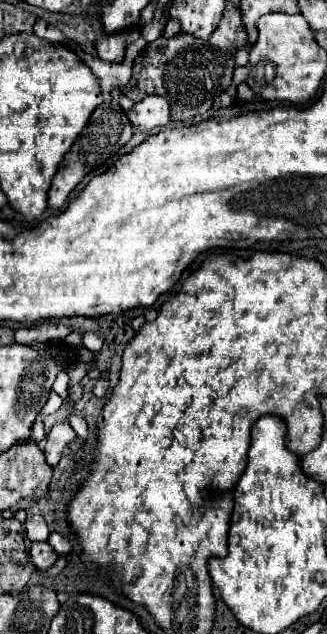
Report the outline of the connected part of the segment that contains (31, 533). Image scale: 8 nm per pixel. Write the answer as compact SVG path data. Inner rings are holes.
M28 514L24 520L24 528L26 528L26 536L30 542L44 542L50 534L46 520L40 514Z

